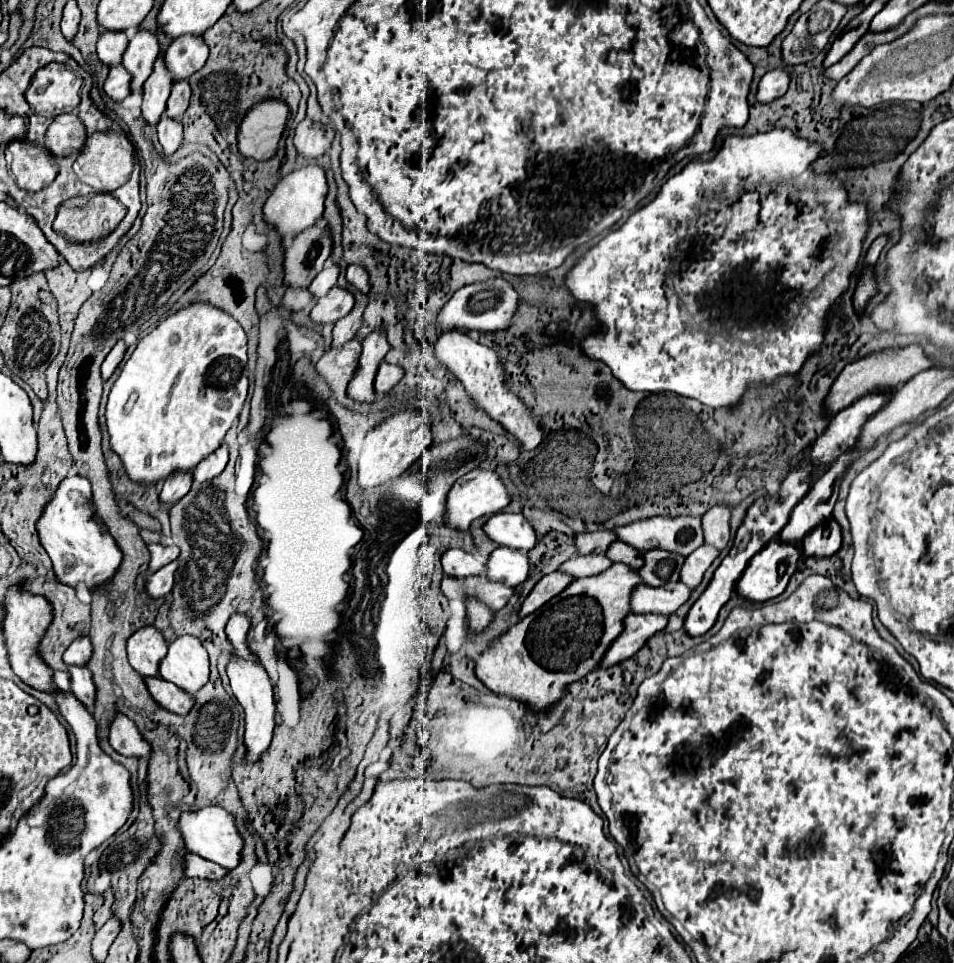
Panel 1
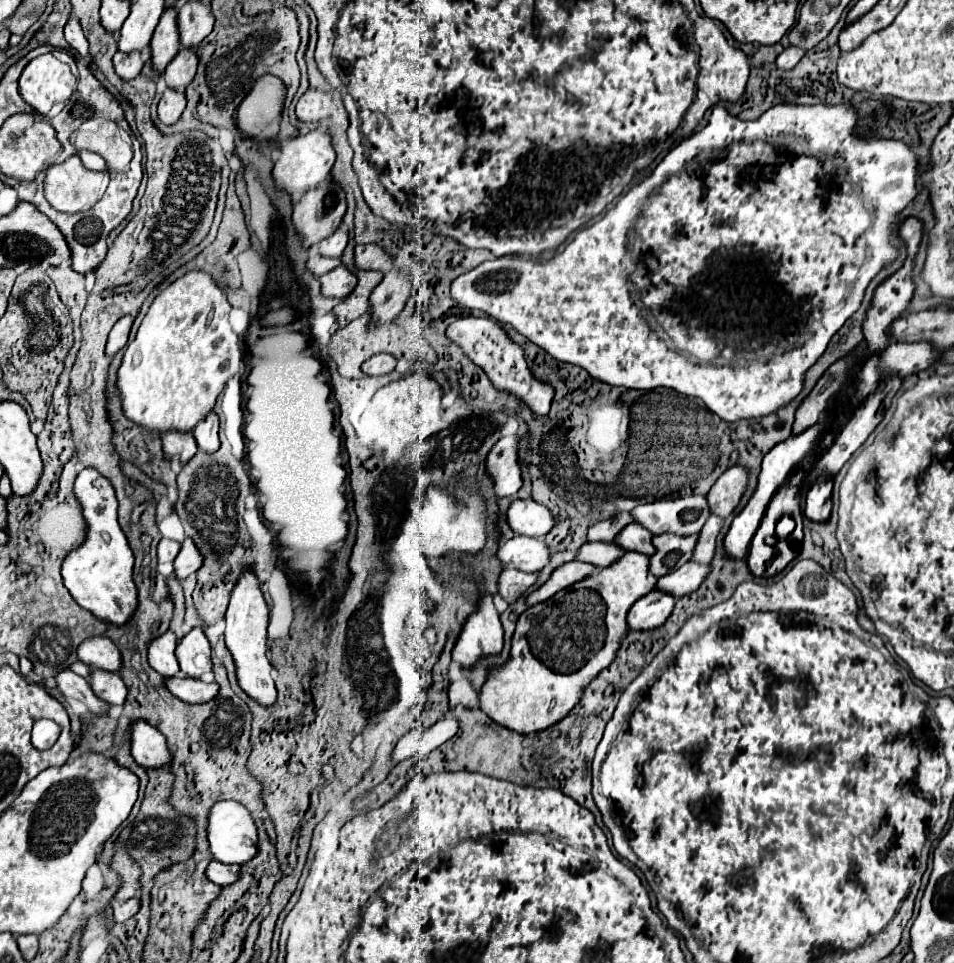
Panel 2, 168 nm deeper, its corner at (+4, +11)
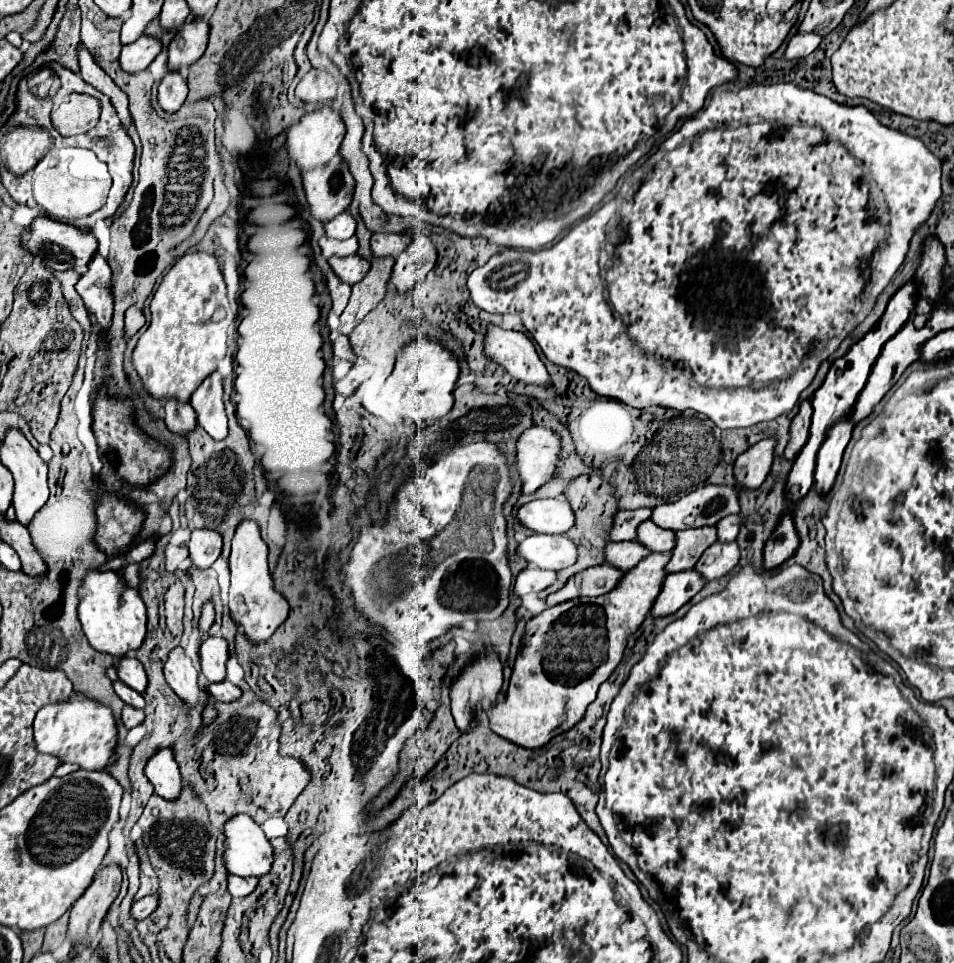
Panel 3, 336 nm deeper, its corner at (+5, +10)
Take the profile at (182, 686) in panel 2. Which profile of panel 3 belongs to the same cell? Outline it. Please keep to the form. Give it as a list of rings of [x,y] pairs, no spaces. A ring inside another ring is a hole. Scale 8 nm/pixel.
[[[228,680],[218,682],[218,684],[210,684],[208,692],[218,702],[234,702],[234,700],[238,700],[242,696],[242,690],[238,686],[234,686],[234,684],[230,684]]]

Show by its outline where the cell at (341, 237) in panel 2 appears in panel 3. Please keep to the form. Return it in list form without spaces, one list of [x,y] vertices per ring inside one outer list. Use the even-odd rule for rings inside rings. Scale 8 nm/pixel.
[[[346,210],[344,214],[338,214],[336,218],[332,218],[332,222],[326,224],[326,234],[330,238],[350,238],[356,232],[356,220],[352,218],[352,214]]]

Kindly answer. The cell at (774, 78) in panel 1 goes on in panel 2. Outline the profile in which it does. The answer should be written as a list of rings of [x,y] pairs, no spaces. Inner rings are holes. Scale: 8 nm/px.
[[[789,47],[789,49],[785,49],[785,51],[777,57],[775,65],[777,65],[777,69],[781,69],[781,71],[789,71],[789,69],[793,69],[793,67],[799,63],[799,59],[801,59],[803,55],[805,55],[803,49]]]

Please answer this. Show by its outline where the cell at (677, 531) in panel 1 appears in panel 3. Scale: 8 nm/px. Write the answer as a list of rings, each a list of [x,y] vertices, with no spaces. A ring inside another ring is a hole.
[[[726,484],[724,486],[704,486],[680,498],[678,502],[656,506],[652,512],[652,522],[662,528],[670,528],[670,530],[686,530],[686,528],[714,526],[716,522],[720,522],[720,518],[738,514],[738,512],[740,512],[740,502],[738,502],[738,492],[734,486],[726,486]]]

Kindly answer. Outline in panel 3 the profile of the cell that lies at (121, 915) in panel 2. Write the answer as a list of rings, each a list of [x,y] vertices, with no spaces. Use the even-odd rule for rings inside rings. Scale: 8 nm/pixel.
[[[144,896],[142,900],[136,900],[132,906],[132,916],[136,920],[144,920],[158,908],[158,898],[156,896]]]

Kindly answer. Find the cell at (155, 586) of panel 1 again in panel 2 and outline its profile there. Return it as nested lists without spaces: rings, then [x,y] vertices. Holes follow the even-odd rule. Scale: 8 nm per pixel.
[[[185,539],[183,547],[181,547],[181,551],[173,563],[175,565],[175,577],[177,579],[189,577],[191,573],[195,573],[201,567],[201,561],[203,561],[203,557],[201,557],[199,549],[195,547],[193,539]]]

